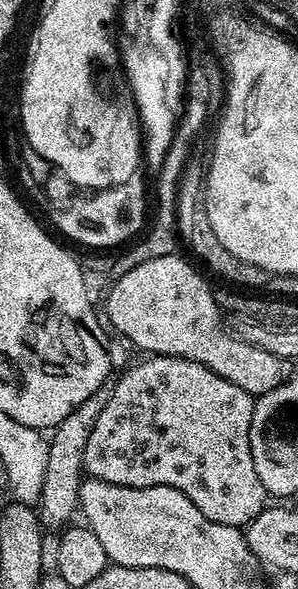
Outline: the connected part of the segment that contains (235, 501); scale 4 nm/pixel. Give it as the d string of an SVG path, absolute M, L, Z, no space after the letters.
M156 355L146 357L143 363L130 367L118 379L118 384L112 387L104 409L100 409L100 417L96 417L96 426L88 436L88 449L84 449L84 471L89 478L111 482L112 485L146 487L146 486L172 486L184 492L208 517L209 521L219 522L220 525L245 528L252 522L268 503L268 496L264 485L260 485L260 477L256 474L256 465L252 465L252 445L250 444L250 422L254 412L255 396L249 395L240 385L232 385L220 373L214 373L204 365L191 359L181 359L178 355Z

